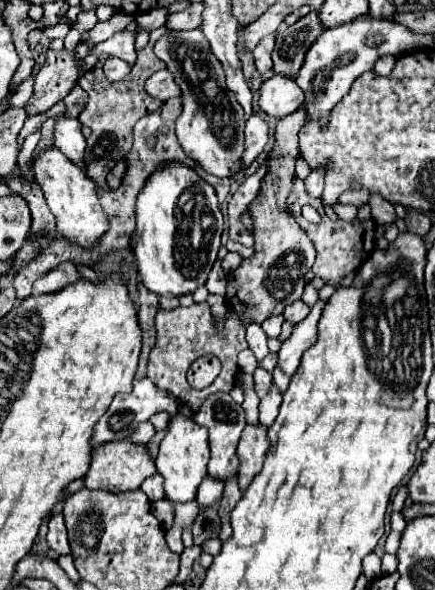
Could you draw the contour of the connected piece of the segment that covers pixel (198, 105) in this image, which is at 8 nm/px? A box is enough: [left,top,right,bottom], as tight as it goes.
[155,28,245,178]

